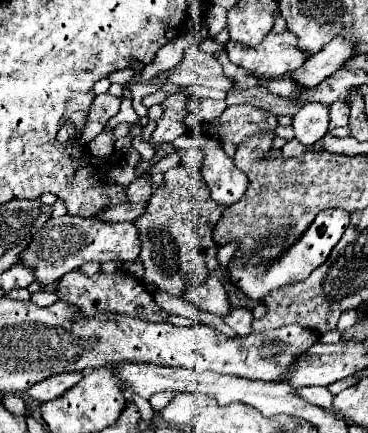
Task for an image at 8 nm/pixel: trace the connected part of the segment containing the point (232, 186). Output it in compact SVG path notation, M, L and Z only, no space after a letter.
M196 132L192 136L198 140L198 146L206 152L204 180L210 188L210 196L224 206L238 202L248 188L246 172L234 166L232 158L224 154L222 146L216 140L210 140L210 136Z

